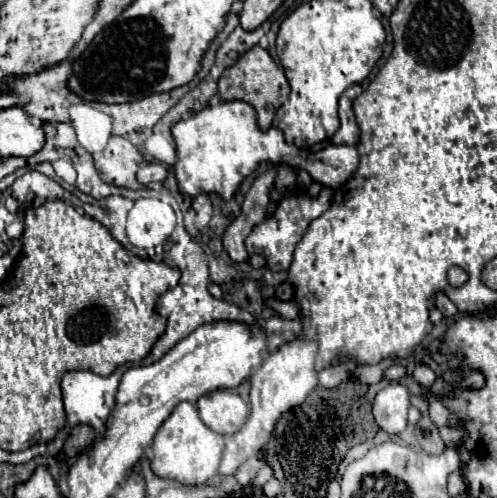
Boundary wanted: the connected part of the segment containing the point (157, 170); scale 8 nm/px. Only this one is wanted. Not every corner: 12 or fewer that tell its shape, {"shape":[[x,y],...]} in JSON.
{"shape":[[142,162],[136,178],[144,186],[164,182],[166,168]]}

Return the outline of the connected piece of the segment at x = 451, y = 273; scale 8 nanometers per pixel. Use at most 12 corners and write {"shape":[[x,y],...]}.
{"shape":[[458,266],[448,271],[451,286],[460,287],[466,282],[467,272]]}

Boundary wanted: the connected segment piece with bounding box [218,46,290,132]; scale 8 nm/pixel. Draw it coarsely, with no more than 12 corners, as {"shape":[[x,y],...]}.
{"shape":[[254,46],[218,80],[222,100],[252,104],[266,132],[288,100],[284,72]]}

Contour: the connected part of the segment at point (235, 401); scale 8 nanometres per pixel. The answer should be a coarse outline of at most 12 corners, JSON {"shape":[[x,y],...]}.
{"shape":[[214,390],[196,402],[218,434],[234,434],[248,404],[232,390]]}

